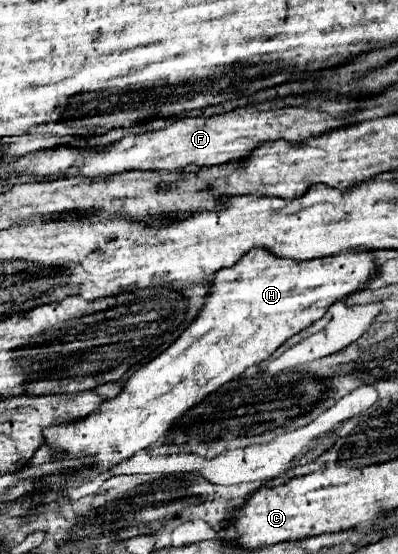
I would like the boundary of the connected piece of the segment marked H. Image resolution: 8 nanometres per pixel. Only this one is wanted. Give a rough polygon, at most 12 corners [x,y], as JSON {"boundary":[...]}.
{"boundary":[[372,250],[214,274],[200,314],[20,472],[146,450],[376,274]]}

